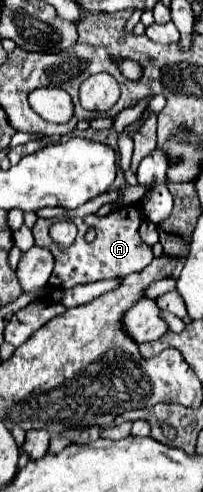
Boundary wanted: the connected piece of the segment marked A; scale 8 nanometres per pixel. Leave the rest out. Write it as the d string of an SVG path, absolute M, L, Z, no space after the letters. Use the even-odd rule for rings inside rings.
M124 205L124 207L118 207L118 209L120 211L114 211L106 217L100 217L96 213L86 215L86 217L78 217L78 237L76 237L74 245L66 251L60 251L48 235L48 229L54 223L54 219L38 219L36 221L36 225L32 227L36 245L48 247L52 251L54 259L56 259L54 273L52 273L52 279L50 279L52 287L66 289L66 287L74 287L74 285L80 285L80 283L94 283L94 281L100 281L100 279L124 277L128 273L144 269L154 259L150 245L146 245L138 235L138 227L142 223L142 209L138 209L136 205ZM86 227L96 227L98 235L92 243L84 241Z

